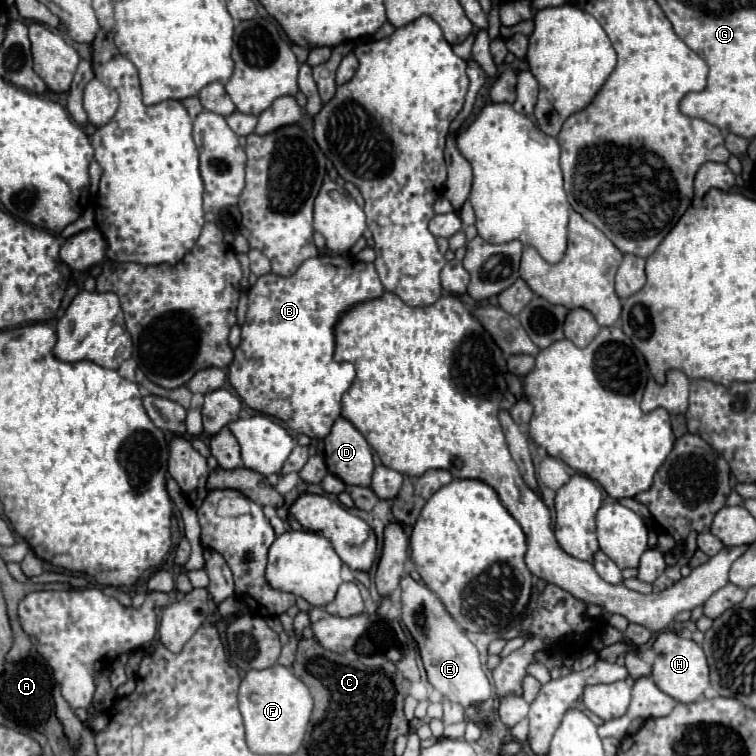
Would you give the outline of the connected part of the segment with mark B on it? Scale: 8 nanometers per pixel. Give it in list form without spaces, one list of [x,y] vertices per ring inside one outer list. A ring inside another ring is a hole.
[[[320,254],[306,260],[298,272],[288,278],[276,274],[260,276],[248,290],[248,312],[242,324],[242,340],[234,352],[234,360],[228,372],[230,384],[252,410],[280,418],[298,434],[306,434],[318,440],[326,438],[334,420],[340,416],[342,394],[354,380],[354,366],[350,362],[334,362],[336,324],[356,304],[376,300],[382,294],[384,288],[378,280],[374,264],[334,254]]]

